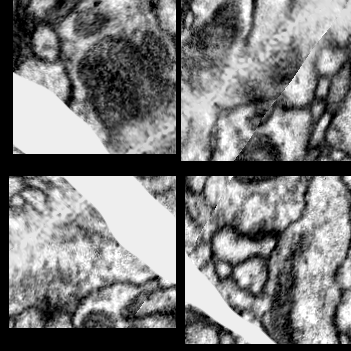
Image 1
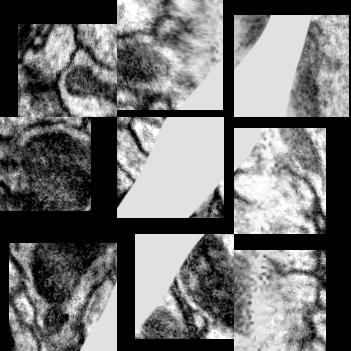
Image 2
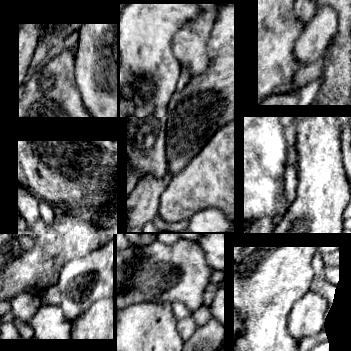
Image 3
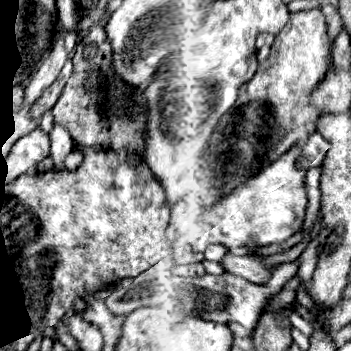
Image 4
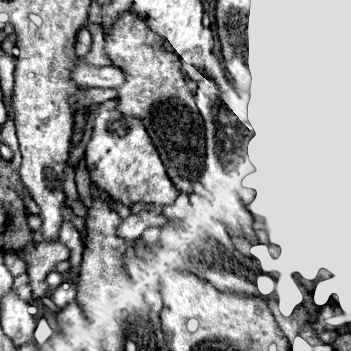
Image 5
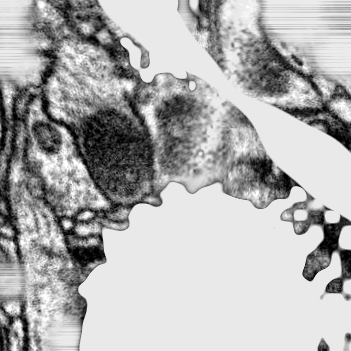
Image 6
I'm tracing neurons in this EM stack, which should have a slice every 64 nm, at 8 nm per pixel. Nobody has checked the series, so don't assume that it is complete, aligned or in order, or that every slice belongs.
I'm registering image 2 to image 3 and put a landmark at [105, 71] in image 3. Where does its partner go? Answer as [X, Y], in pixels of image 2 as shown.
[159, 321]

